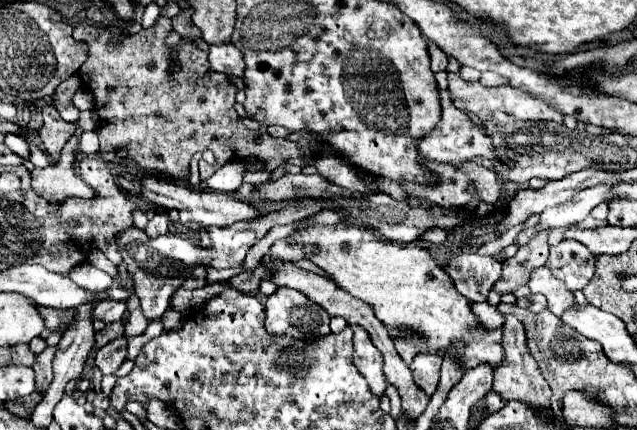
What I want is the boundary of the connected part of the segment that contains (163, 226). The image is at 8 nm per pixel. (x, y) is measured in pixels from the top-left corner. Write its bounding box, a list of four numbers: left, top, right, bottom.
[146,214,170,238]

